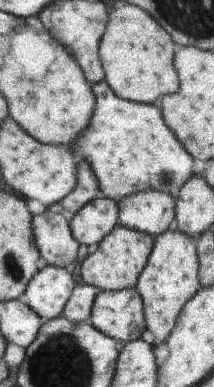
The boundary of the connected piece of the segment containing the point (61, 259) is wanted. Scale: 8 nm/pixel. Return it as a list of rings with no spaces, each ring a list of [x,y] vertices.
[[[49,210],[40,213],[32,219],[32,229],[36,247],[43,254],[46,265],[67,269],[76,261],[78,243],[62,214],[56,215]]]

